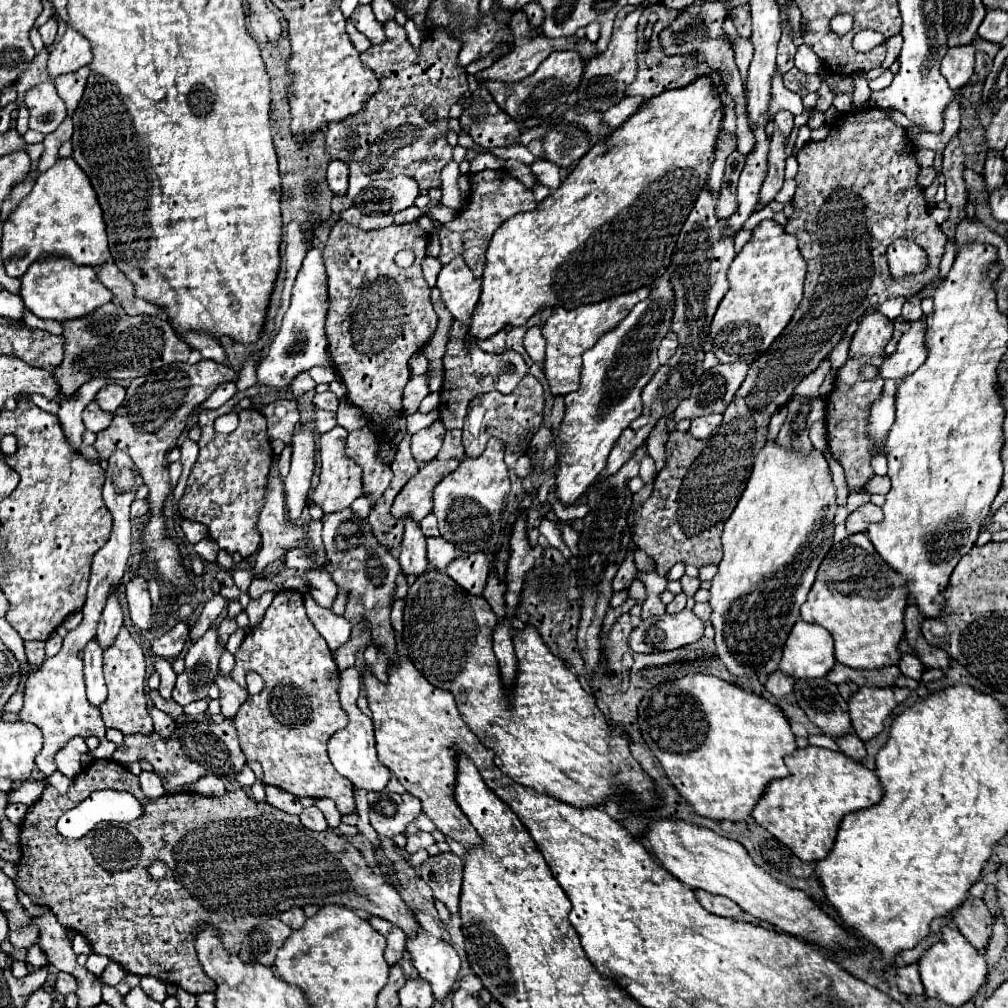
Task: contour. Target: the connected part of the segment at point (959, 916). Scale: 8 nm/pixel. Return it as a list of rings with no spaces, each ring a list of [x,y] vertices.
[[[967,896],[967,900],[953,912],[953,922],[959,932],[979,950],[987,946],[993,926],[993,916],[989,914],[985,902],[975,896]]]

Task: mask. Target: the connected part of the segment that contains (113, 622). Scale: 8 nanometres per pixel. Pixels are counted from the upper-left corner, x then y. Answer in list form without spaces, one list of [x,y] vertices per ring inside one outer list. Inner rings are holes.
[[[115,588],[105,604],[101,622],[97,626],[97,636],[95,636],[99,646],[103,646],[103,650],[113,644],[113,638],[117,638],[121,626],[123,626],[123,612],[121,612],[121,606],[117,600],[117,588]]]

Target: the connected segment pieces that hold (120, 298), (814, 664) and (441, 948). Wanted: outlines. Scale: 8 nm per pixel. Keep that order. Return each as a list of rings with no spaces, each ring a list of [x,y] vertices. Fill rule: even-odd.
[[[105,262],[105,266],[97,268],[97,276],[103,282],[103,286],[107,286],[107,290],[113,292],[115,302],[119,302],[123,306],[123,310],[127,314],[147,314],[147,316],[155,316],[155,314],[163,314],[161,308],[151,306],[145,300],[139,300],[133,292],[133,284],[117,270],[117,266],[113,262]]]
[[[797,620],[785,642],[779,668],[793,678],[823,678],[835,662],[833,636],[817,624]]]
[[[419,928],[415,938],[407,940],[407,952],[419,976],[433,988],[437,1000],[445,1000],[457,982],[461,970],[459,954],[445,940]]]

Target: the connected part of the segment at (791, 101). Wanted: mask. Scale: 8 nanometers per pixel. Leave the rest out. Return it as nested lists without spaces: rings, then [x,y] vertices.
[[[775,68],[775,76],[773,76],[773,106],[769,106],[769,120],[775,118],[775,114],[779,110],[789,110],[791,114],[801,114],[803,112],[803,102],[801,102],[801,96],[787,90],[783,86],[783,80],[781,80],[781,72],[779,68]]]

